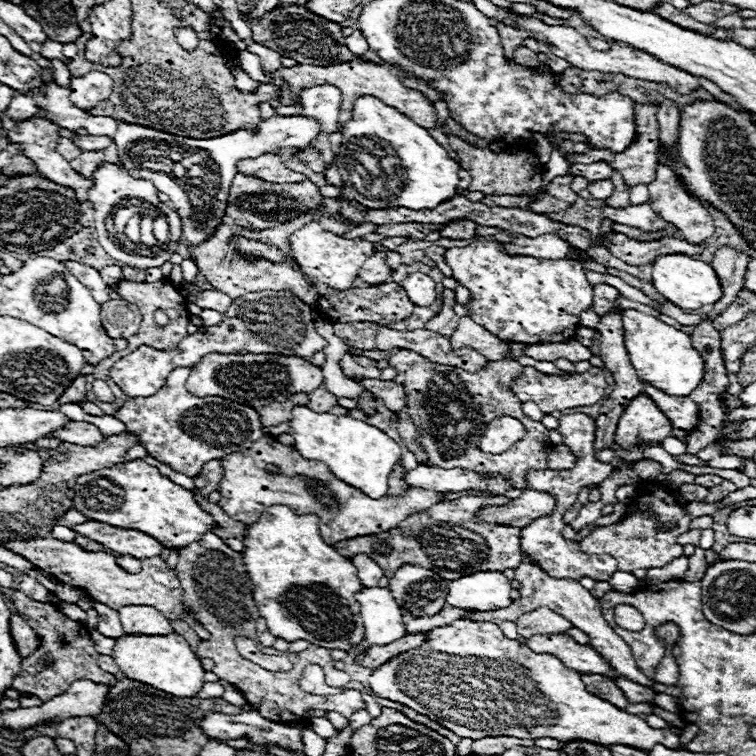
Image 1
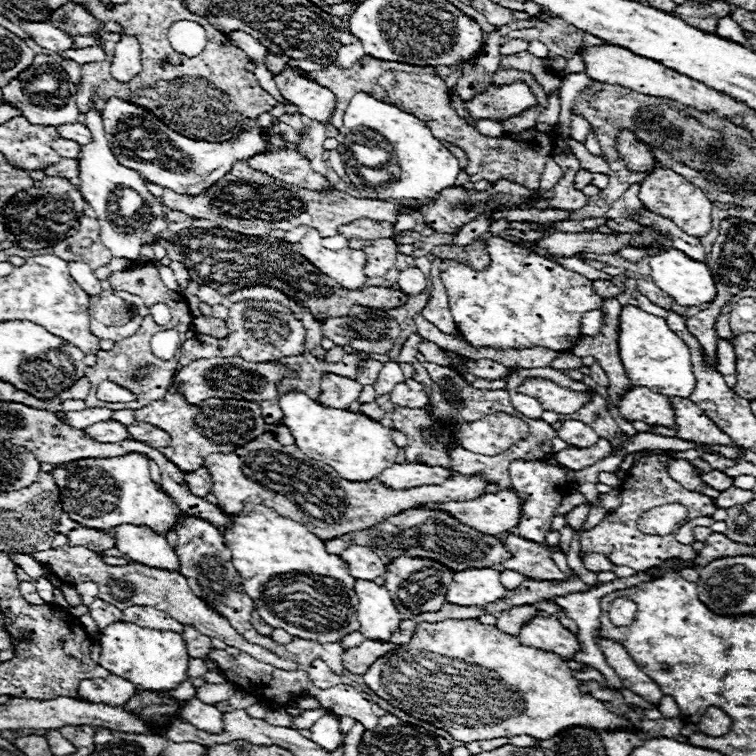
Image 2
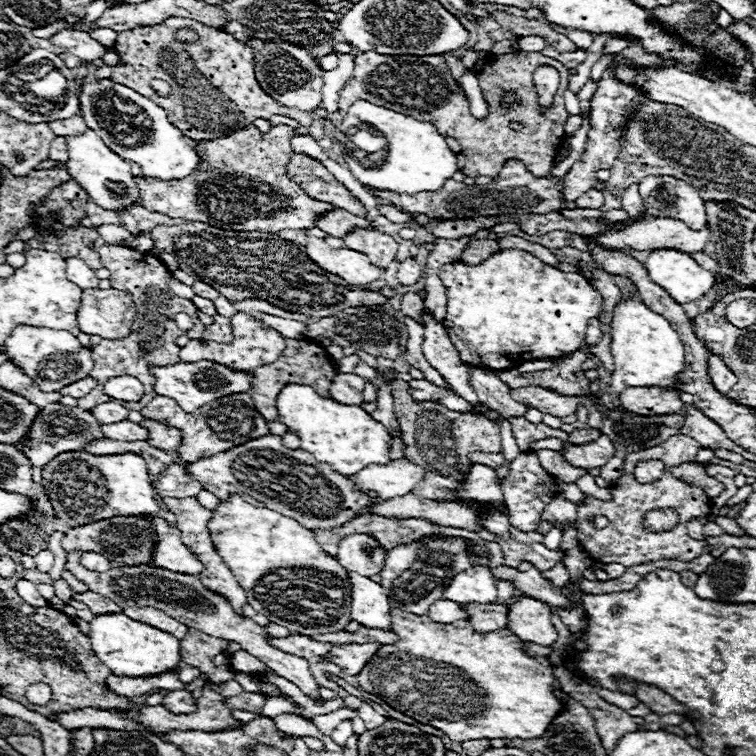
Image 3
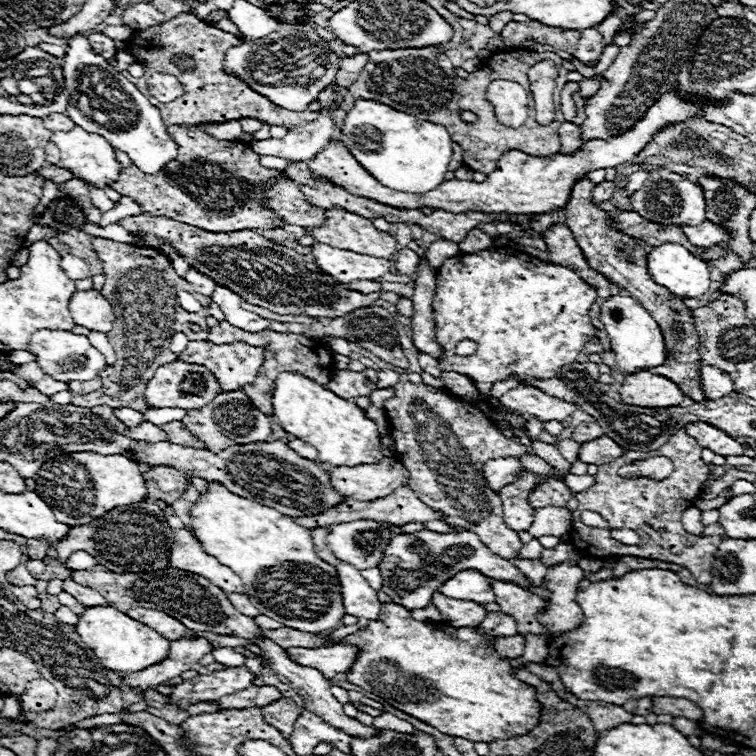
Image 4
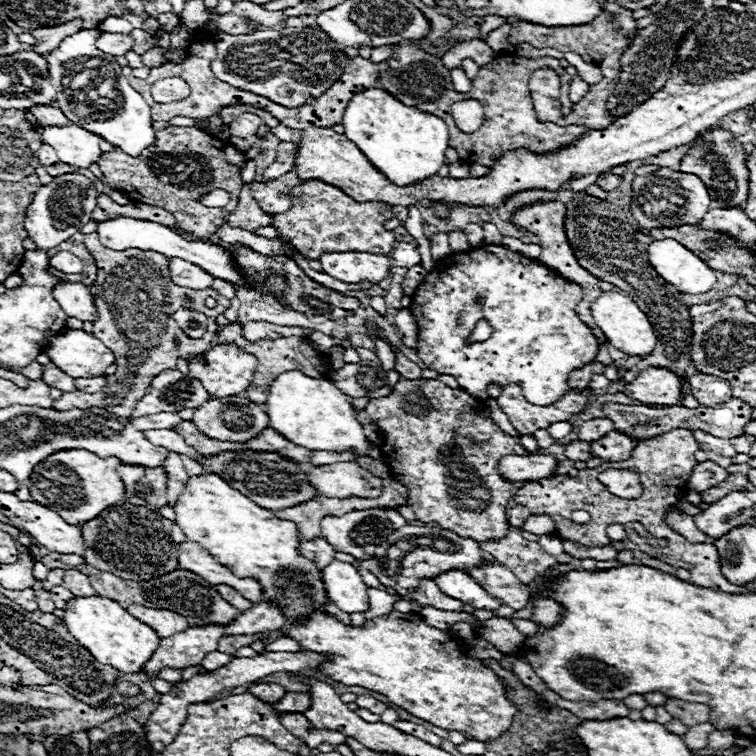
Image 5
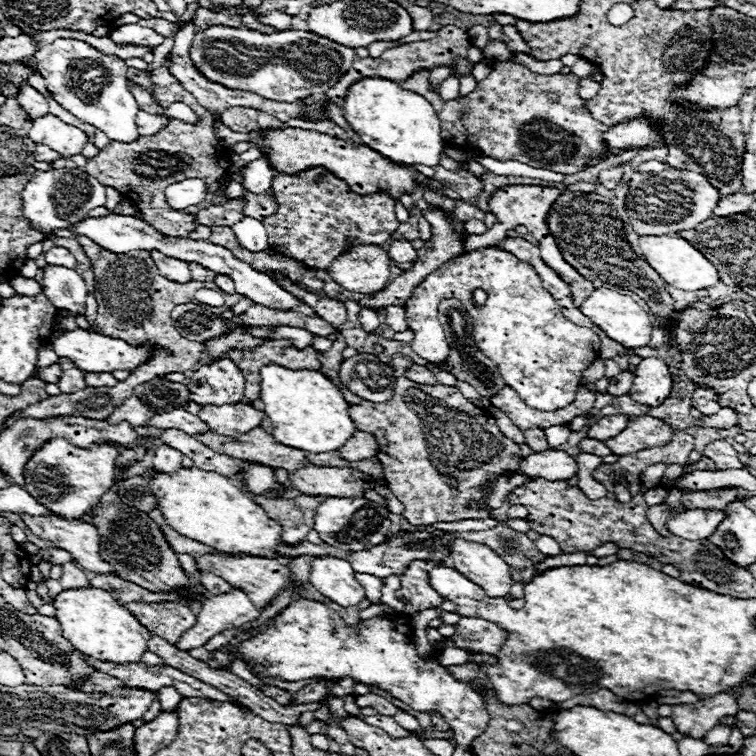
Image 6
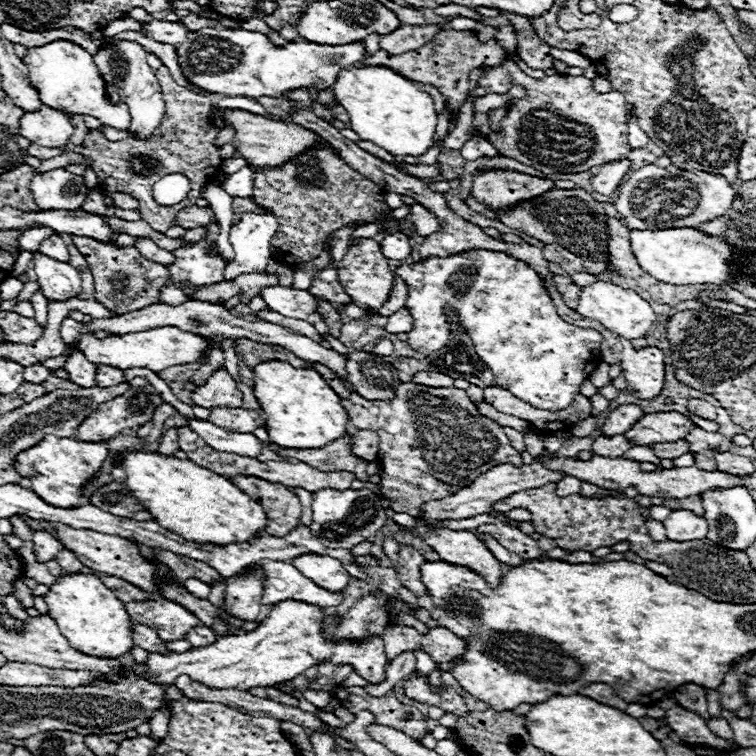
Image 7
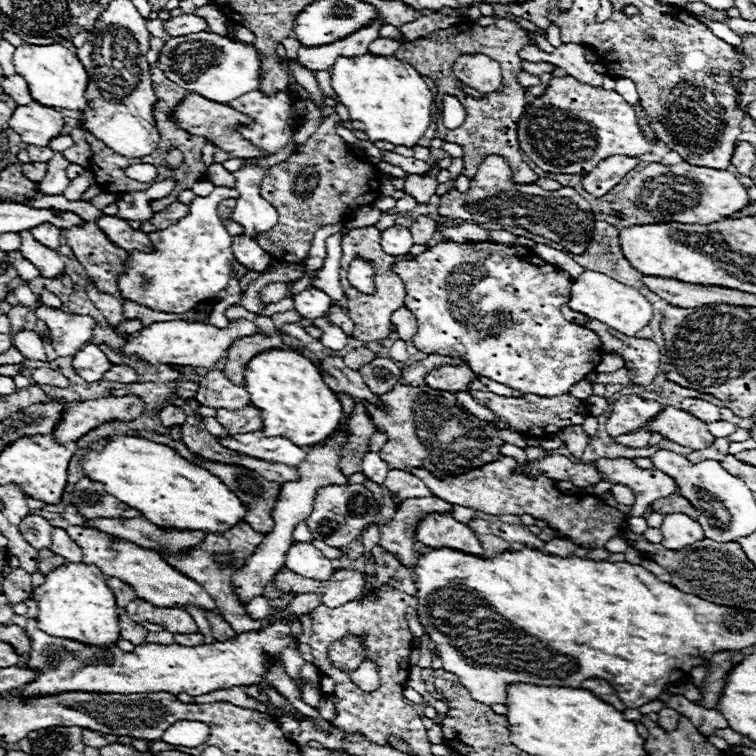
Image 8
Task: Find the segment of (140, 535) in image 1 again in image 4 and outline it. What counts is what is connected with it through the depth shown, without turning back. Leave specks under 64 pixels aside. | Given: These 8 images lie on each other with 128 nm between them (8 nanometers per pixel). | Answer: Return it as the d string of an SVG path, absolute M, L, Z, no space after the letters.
M170 528L170 530L174 534L174 544L170 550L172 568L204 576L224 592L246 594L246 586L242 584L242 580L234 572L230 572L230 568L218 564L216 558L208 556L200 548L200 544L190 536L188 530L176 530L176 528Z

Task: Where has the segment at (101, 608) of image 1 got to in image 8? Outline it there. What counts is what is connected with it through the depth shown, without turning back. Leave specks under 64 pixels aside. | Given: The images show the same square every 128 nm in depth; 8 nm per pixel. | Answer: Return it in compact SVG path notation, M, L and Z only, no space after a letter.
M54 528L52 530L52 546L50 550L58 556L62 556L66 562L82 562L82 552L80 548L70 540L70 536L66 534L66 530L62 528Z

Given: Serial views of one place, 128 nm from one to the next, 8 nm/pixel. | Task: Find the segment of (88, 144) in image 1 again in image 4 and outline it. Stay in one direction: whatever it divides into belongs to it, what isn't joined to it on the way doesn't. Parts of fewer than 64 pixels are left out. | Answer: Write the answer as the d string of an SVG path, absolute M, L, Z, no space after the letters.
M50 114L50 116L44 118L44 126L48 130L52 130L52 132L64 132L68 128L74 128L76 124L68 116L64 116L64 114Z

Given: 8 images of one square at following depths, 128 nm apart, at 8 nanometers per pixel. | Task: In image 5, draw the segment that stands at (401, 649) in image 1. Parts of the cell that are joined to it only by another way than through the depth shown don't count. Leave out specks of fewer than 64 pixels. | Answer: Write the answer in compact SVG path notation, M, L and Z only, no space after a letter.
M268 652L268 654L260 654L256 658L234 658L232 662L228 662L226 666L222 666L222 668L218 668L214 672L196 674L186 682L178 682L168 694L162 696L158 708L152 712L152 716L144 724L146 734L148 734L148 742L152 744L152 748L156 752L162 752L164 746L168 746L176 738L180 726L186 720L186 708L190 704L198 704L198 702L204 702L204 700L214 700L222 692L232 692L238 686L258 682L260 678L272 674L272 672L280 672L280 670L284 670L284 672L314 670L324 662L328 662L328 654L318 654L318 652Z

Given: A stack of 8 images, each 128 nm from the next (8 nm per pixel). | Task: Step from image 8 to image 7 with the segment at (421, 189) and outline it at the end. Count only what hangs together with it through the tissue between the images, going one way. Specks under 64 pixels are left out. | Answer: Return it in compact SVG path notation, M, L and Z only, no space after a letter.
M414 202L412 206L410 206L410 220L412 220L412 224L416 226L416 232L422 236L422 238L426 238L428 234L432 234L432 232L436 232L438 228L440 228L440 224L438 224L438 220L434 218L434 214L430 214L422 204L418 204L418 202Z

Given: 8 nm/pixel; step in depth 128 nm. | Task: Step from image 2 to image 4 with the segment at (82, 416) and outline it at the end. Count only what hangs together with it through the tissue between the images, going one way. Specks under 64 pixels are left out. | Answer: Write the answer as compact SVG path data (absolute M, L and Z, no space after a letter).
M114 408L114 416L116 416L122 424L126 424L128 428L144 422L144 420L142 420L142 414L136 412L136 410L132 410L132 408Z

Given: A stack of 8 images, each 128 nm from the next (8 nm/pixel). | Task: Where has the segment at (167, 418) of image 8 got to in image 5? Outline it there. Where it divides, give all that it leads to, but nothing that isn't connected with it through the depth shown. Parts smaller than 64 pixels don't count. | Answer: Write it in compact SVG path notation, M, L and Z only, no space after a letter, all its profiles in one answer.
M170 452L162 466L168 472L168 506L174 506L176 500L180 498L180 492L184 492L184 484L188 482L190 476L186 474L182 458L176 452Z

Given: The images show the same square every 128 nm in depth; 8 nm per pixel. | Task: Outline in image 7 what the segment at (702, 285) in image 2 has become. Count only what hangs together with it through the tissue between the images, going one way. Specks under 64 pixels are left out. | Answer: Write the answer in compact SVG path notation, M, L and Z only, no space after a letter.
M666 228L666 230L632 230L630 232L632 252L640 266L654 278L676 284L676 286L694 286L694 284L722 284L728 278L726 258L730 248L724 238L704 236L696 228Z

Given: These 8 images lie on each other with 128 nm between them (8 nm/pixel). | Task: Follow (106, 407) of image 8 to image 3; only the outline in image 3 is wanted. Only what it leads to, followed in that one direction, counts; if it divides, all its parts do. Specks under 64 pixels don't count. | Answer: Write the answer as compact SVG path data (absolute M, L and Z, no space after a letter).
M200 360L196 364L178 362L172 366L162 366L152 370L156 376L154 392L160 396L168 396L180 404L186 412L192 412L212 400L230 396L230 394L242 394L252 390L252 376L248 372L232 372L230 368L224 368L220 364L212 364L210 360Z

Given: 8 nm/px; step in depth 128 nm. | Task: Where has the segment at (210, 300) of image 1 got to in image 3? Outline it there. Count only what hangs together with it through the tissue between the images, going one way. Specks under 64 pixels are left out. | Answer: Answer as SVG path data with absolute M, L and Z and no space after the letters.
M196 280L192 288L194 288L194 292L196 292L198 296L202 296L202 298L208 298L208 300L212 300L212 302L214 302L214 300L220 296L220 294L218 294L218 292L216 292L212 286L208 286L208 284L200 282L200 280Z

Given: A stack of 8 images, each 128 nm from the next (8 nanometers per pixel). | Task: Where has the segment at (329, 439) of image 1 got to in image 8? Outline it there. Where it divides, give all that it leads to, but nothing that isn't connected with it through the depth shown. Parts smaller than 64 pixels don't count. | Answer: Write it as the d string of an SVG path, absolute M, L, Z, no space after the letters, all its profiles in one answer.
M268 350L254 356L244 370L244 386L250 392L250 402L264 416L264 434L282 436L292 444L312 446L336 432L344 410L336 394L326 386L320 370L294 350Z

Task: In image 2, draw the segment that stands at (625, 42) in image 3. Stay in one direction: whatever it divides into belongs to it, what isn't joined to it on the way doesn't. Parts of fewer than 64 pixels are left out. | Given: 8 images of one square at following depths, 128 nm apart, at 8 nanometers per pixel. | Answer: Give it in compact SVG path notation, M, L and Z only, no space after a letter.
M576 54L572 59L570 59L567 63L566 68L559 73L560 77L564 77L570 73L580 73L583 72L585 68L584 61L579 54Z

